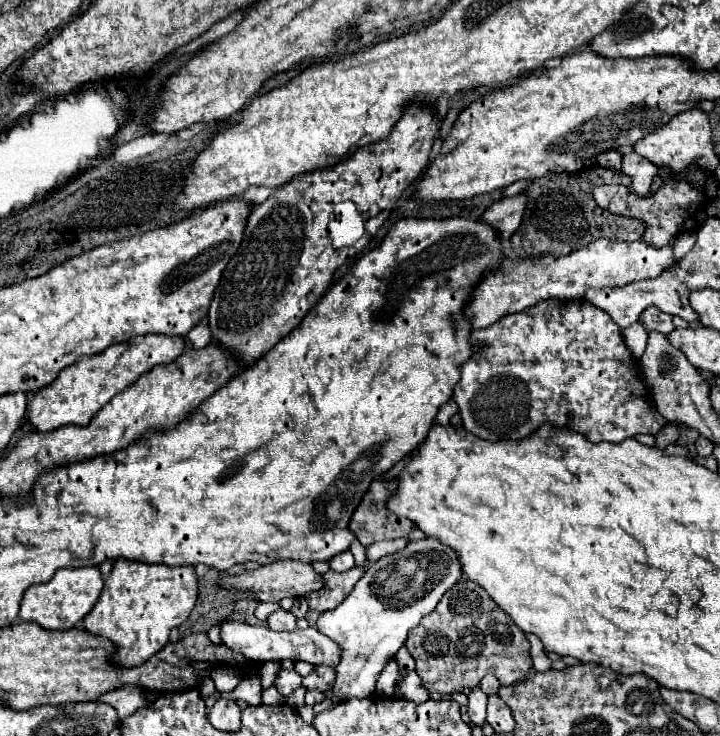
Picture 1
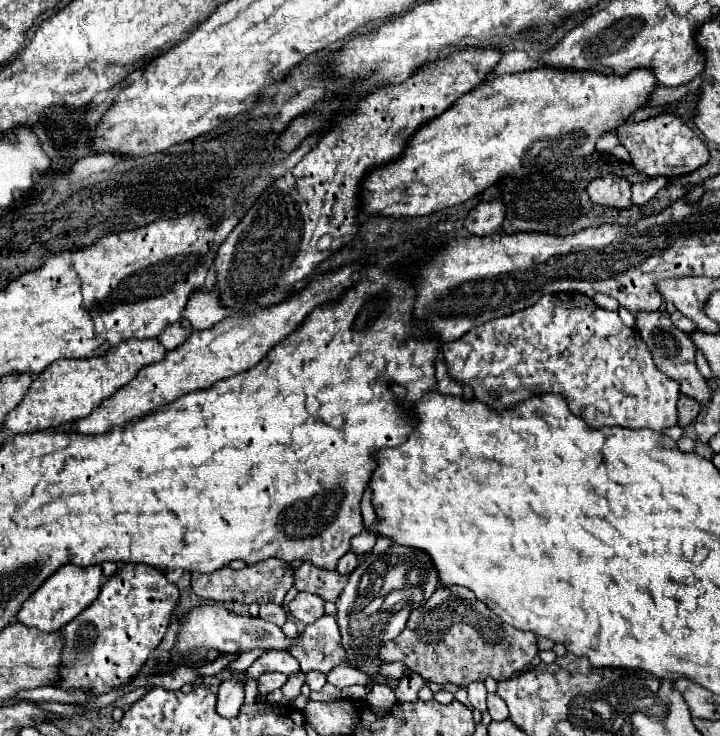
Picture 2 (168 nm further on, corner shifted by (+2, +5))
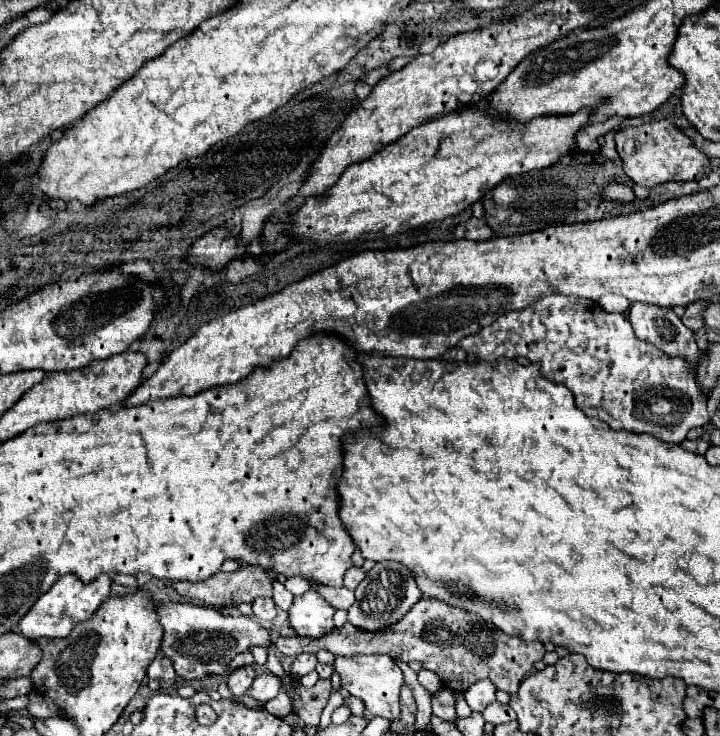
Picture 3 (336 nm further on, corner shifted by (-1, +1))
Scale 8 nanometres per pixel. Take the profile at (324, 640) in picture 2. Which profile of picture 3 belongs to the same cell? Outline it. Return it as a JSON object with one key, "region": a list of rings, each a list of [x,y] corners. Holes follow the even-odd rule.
{"region":[[[420,599],[398,623],[380,629],[380,631],[364,631],[346,623],[342,629],[334,629],[324,635],[324,639],[304,639],[304,637],[280,637],[274,641],[280,653],[284,655],[300,655],[300,653],[316,653],[318,649],[326,649],[334,655],[372,655],[384,653],[392,659],[402,659],[406,663],[420,661],[426,669],[434,671],[444,679],[444,687],[462,693],[466,687],[480,679],[490,679],[498,689],[514,695],[520,687],[520,681],[534,669],[534,663],[544,657],[544,647],[540,641],[522,641],[510,635],[504,635],[492,623],[484,623],[480,617],[472,617],[462,609],[444,605],[432,599]],[[368,635],[368,641],[366,641]],[[458,645],[458,647],[456,647]]]}

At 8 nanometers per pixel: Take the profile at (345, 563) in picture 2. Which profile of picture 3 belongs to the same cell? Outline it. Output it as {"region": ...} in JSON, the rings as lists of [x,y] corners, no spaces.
{"region":[[[358,567],[348,569],[348,571],[346,571],[346,577],[344,577],[344,587],[348,587],[348,589],[356,589],[364,577],[366,577],[364,569],[358,569]]]}

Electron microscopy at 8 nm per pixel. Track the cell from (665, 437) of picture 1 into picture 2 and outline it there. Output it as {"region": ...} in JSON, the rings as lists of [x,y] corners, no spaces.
{"region":[[[681,395],[679,401],[677,401],[677,415],[679,415],[677,427],[685,429],[685,427],[699,415],[699,411],[701,411],[701,405],[699,405],[697,401],[693,401],[693,399],[687,397],[687,395]]]}

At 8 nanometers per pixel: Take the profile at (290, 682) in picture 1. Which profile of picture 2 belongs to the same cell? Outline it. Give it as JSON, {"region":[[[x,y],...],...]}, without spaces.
{"region":[[[271,671],[271,673],[265,673],[257,679],[257,685],[259,685],[259,695],[267,695],[267,693],[273,693],[275,689],[281,689],[287,681],[287,675],[283,673],[277,673],[277,671]]]}

